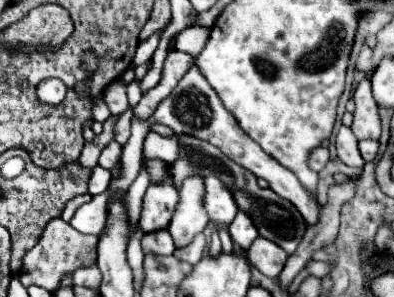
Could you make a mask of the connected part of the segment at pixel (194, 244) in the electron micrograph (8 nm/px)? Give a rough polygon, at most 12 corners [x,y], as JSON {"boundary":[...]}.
{"boundary":[[197,235],[173,255],[195,265],[203,259],[205,237]]}

